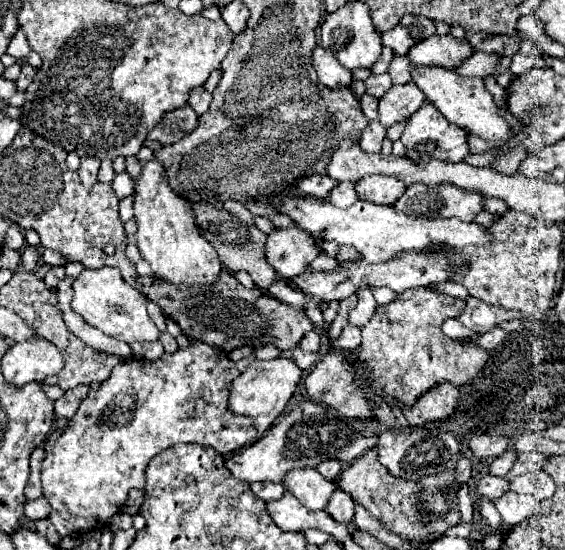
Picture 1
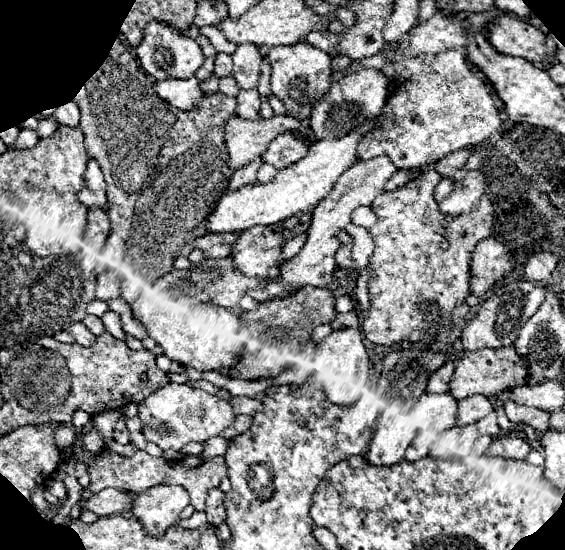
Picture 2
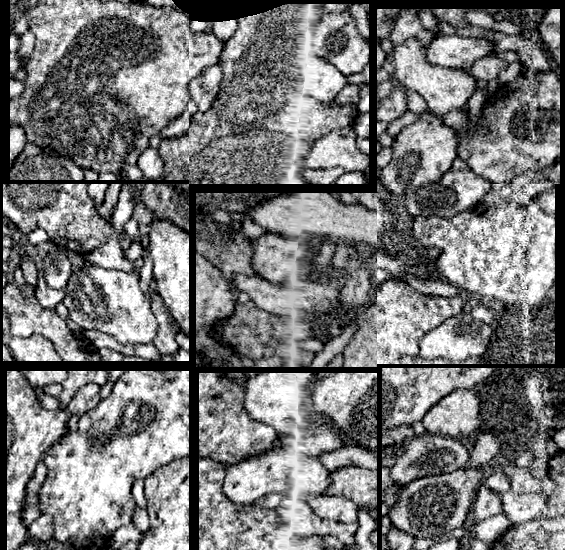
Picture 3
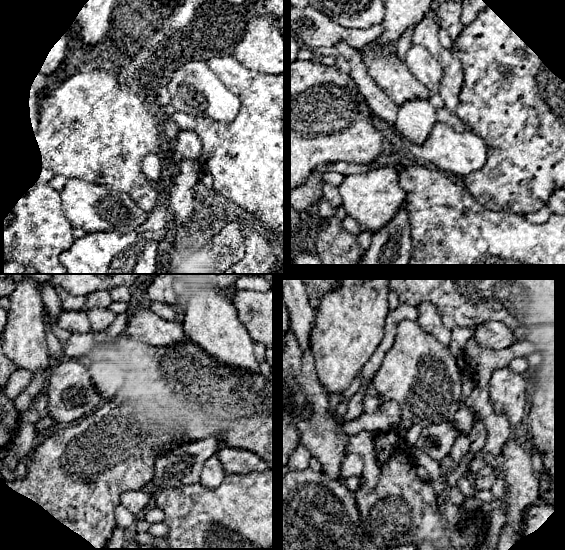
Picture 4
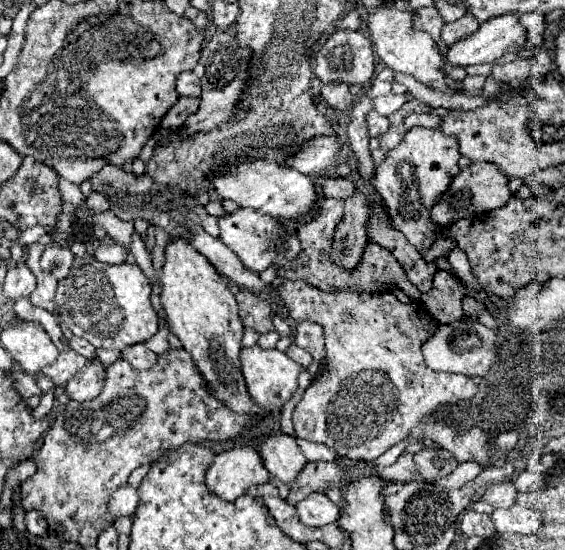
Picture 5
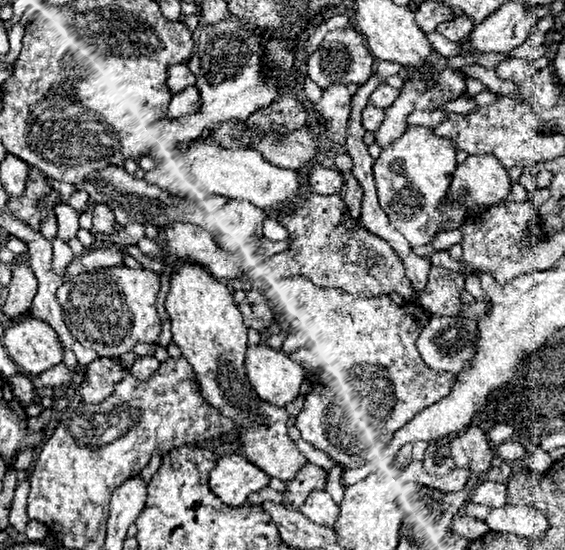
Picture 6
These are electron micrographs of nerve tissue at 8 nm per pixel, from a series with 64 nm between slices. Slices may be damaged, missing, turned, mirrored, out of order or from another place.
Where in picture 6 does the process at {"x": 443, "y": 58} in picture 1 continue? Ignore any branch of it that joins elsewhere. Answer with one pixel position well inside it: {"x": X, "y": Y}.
{"x": 510, "y": 28}

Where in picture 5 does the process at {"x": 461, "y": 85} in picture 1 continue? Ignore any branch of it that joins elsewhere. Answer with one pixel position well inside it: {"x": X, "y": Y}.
{"x": 409, "y": 51}

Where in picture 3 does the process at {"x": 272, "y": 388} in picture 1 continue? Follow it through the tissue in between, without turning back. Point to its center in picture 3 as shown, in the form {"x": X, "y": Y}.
{"x": 276, "y": 397}

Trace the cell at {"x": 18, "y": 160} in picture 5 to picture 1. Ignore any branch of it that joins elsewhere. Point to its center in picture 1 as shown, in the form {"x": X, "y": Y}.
{"x": 2, "y": 131}

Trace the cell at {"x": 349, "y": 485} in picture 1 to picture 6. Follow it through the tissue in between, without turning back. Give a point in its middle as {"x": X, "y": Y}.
{"x": 308, "y": 477}

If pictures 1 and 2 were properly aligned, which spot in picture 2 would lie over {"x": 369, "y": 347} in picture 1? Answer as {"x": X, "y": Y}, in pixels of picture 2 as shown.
{"x": 390, "y": 267}

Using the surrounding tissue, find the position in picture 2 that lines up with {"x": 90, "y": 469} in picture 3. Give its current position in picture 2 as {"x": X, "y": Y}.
{"x": 265, "y": 547}

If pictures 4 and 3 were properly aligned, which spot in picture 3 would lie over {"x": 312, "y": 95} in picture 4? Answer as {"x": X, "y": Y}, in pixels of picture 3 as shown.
{"x": 387, "y": 409}

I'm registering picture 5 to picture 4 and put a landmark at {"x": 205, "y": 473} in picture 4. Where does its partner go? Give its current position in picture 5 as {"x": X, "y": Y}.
{"x": 195, "y": 83}

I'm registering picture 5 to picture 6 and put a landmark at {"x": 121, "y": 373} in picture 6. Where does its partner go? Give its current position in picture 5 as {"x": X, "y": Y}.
{"x": 118, "y": 369}

